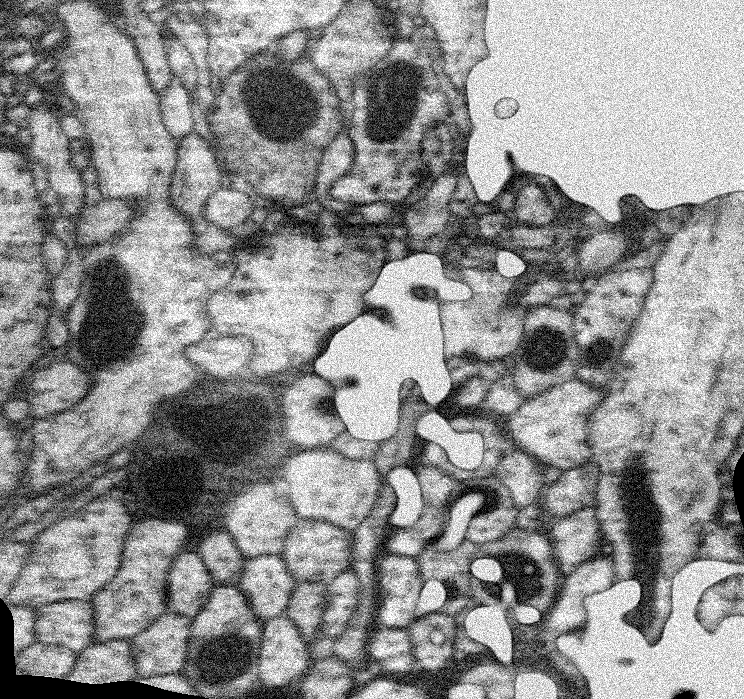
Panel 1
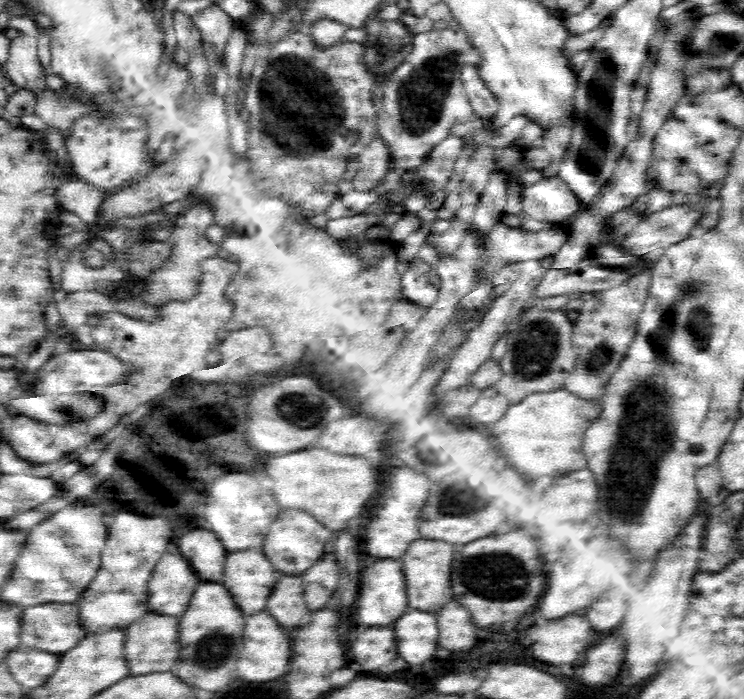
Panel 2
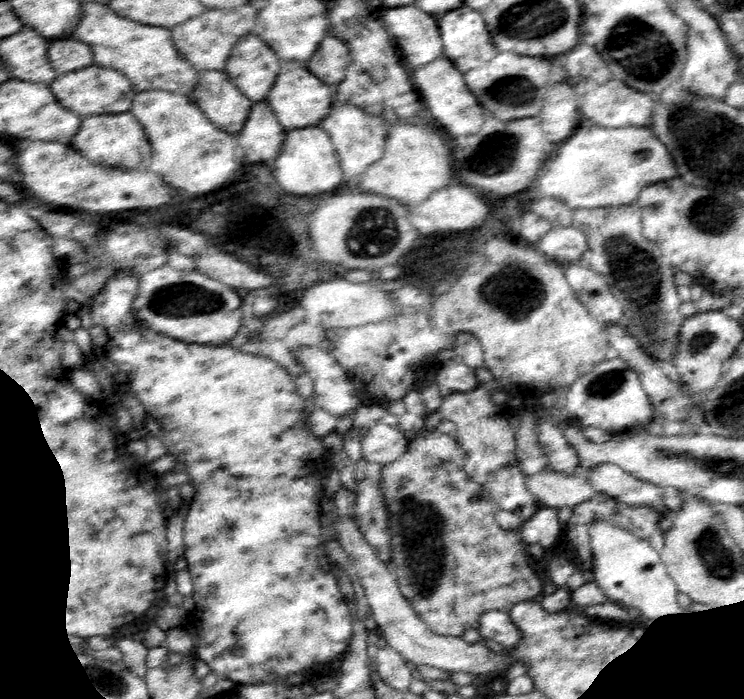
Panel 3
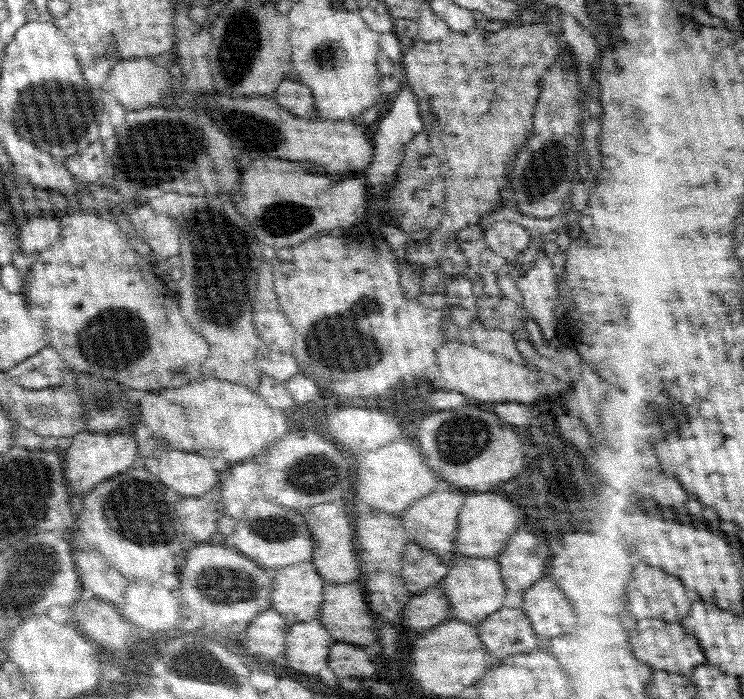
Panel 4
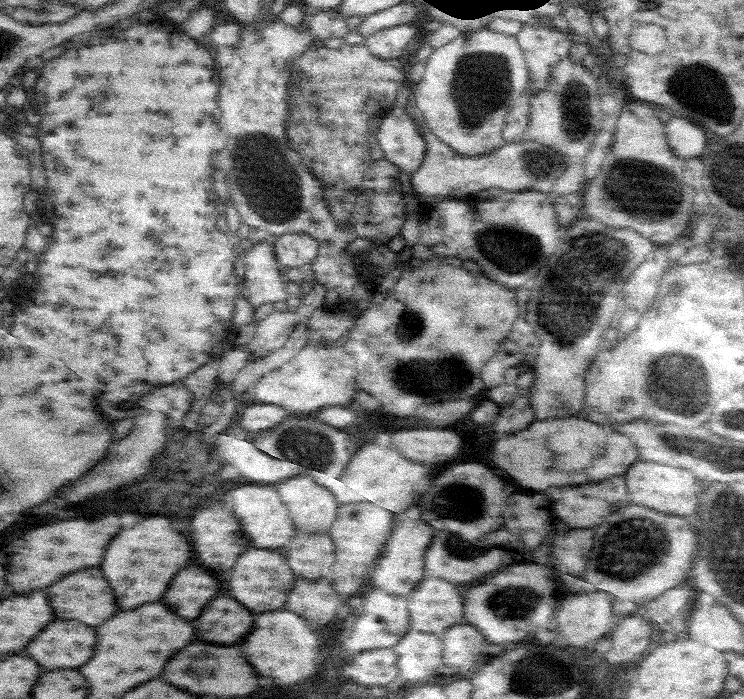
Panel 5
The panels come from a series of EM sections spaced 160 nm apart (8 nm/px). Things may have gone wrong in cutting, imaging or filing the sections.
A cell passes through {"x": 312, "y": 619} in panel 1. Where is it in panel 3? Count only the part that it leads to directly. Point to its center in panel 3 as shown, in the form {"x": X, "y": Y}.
{"x": 327, "y": 62}

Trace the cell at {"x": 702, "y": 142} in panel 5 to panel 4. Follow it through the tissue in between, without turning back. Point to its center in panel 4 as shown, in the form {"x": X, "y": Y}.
{"x": 135, "y": 83}

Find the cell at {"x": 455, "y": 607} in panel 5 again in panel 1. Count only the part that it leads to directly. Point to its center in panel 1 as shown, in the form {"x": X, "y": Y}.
{"x": 443, "y": 566}

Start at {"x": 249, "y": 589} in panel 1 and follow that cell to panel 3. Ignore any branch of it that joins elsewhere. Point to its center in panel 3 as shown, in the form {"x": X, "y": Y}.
{"x": 298, "y": 99}

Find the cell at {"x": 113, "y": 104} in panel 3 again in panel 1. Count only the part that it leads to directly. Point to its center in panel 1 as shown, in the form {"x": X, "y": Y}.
{"x": 69, "y": 624}

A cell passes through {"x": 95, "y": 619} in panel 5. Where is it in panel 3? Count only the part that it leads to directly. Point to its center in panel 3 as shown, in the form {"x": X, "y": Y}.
{"x": 116, "y": 140}

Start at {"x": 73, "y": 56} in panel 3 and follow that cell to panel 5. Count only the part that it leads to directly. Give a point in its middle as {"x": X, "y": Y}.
{"x": 64, "y": 687}

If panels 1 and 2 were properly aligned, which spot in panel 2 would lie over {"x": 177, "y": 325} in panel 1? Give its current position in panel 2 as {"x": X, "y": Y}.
{"x": 186, "y": 314}

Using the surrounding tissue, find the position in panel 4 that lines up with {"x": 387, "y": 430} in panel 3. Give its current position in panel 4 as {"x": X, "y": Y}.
{"x": 509, "y": 245}

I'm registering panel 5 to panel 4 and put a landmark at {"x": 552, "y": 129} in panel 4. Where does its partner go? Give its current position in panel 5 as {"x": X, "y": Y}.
{"x": 255, "y": 127}

